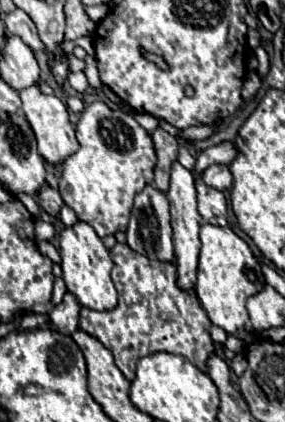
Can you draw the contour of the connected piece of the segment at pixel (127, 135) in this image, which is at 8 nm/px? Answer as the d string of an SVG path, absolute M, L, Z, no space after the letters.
M105 102L89 104L77 122L81 148L63 162L59 192L63 202L75 210L77 218L89 224L99 238L125 232L133 210L133 198L155 178L157 156L151 136L131 114L111 110Z

